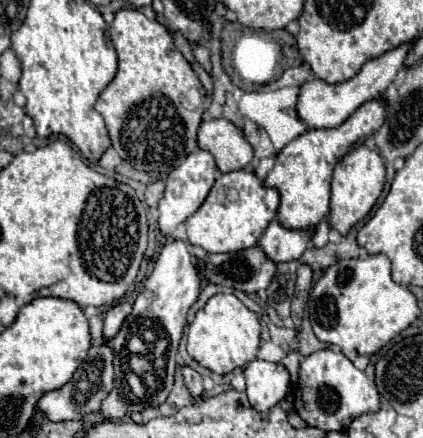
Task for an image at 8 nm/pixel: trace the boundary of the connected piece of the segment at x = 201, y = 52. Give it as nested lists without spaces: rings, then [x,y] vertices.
[[[193,46],[193,52],[195,52],[195,60],[201,64],[201,68],[205,68],[207,74],[211,74],[211,56],[209,56],[209,50],[205,46]]]

